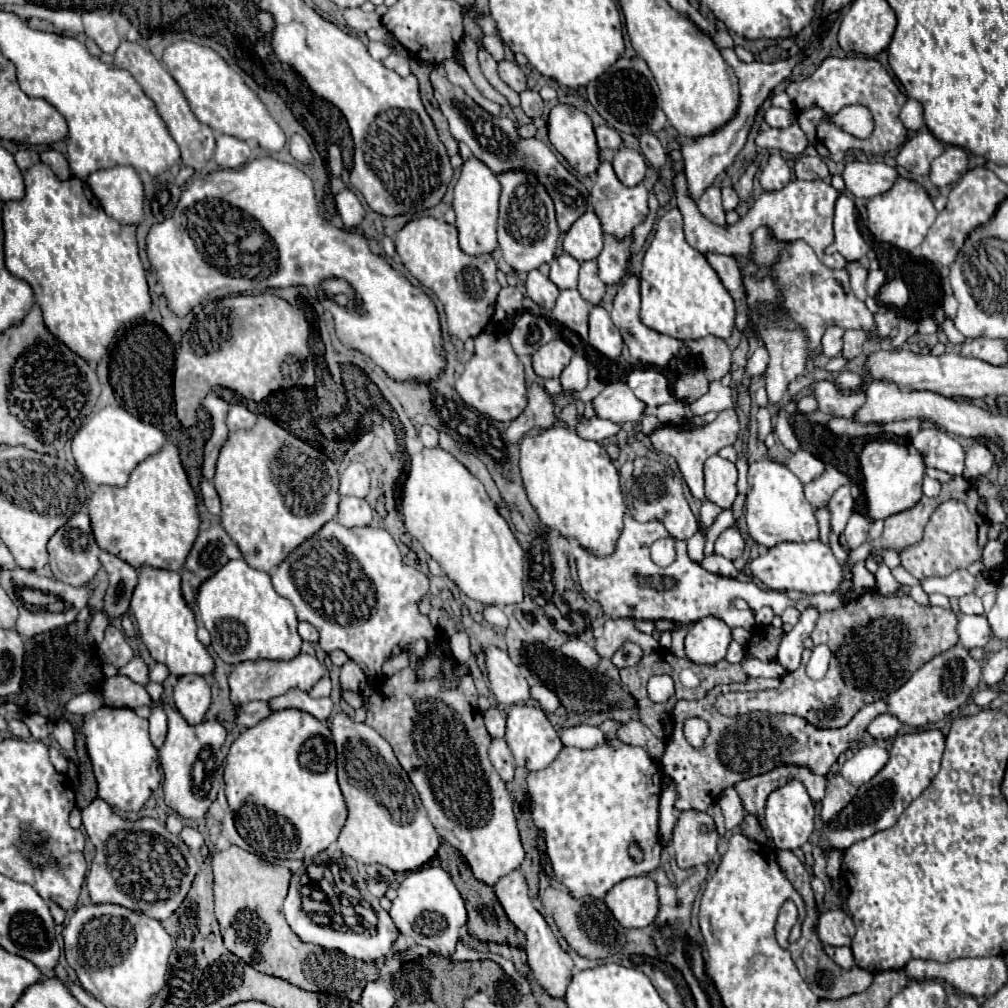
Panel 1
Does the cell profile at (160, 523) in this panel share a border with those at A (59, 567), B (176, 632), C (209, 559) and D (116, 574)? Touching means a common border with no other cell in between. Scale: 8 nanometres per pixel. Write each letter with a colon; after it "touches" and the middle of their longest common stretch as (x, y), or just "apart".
A: touches (91, 529)
B: touches (158, 567)
C: touches (193, 543)
D: touches (120, 558)

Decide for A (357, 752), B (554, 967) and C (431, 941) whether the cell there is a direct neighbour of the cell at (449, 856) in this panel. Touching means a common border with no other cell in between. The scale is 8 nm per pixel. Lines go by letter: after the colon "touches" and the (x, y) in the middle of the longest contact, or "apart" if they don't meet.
A: touches (438, 847)
B: touches (503, 908)
C: touches (452, 880)

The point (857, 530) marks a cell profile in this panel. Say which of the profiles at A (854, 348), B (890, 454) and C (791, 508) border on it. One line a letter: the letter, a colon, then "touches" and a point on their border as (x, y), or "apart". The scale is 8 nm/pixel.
A: apart
B: touches (865, 515)
C: apart

